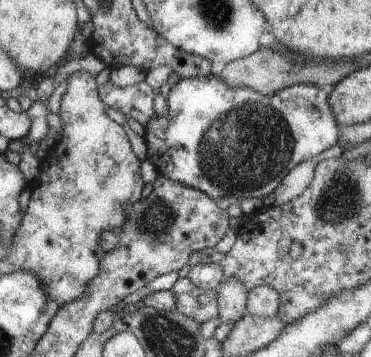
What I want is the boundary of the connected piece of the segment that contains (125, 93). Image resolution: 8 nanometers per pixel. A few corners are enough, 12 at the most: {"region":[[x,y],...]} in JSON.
{"region":[[109,80],[97,93],[106,107],[143,127],[157,117],[156,95],[145,80],[117,87]]}

